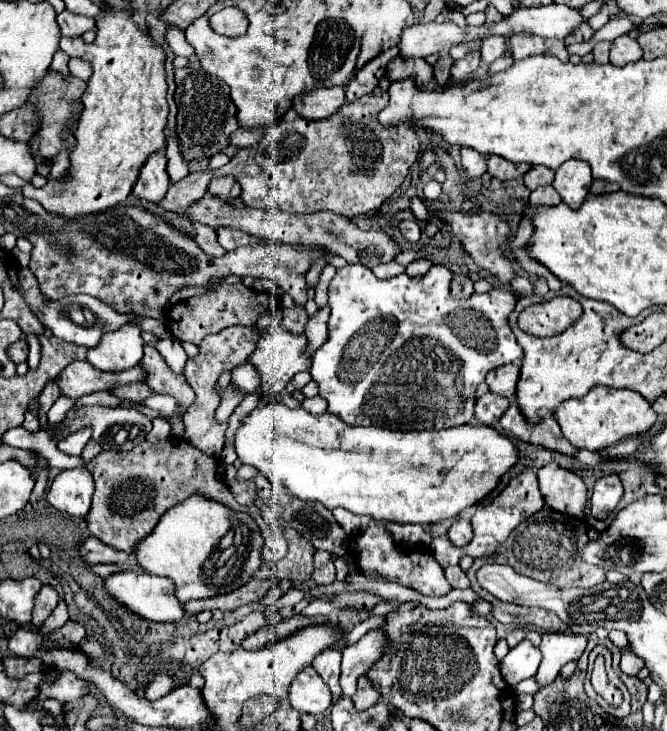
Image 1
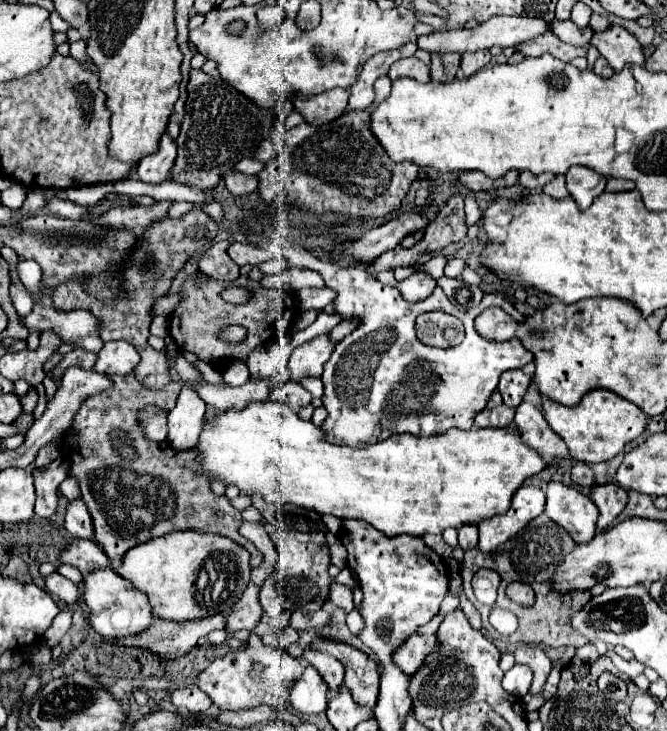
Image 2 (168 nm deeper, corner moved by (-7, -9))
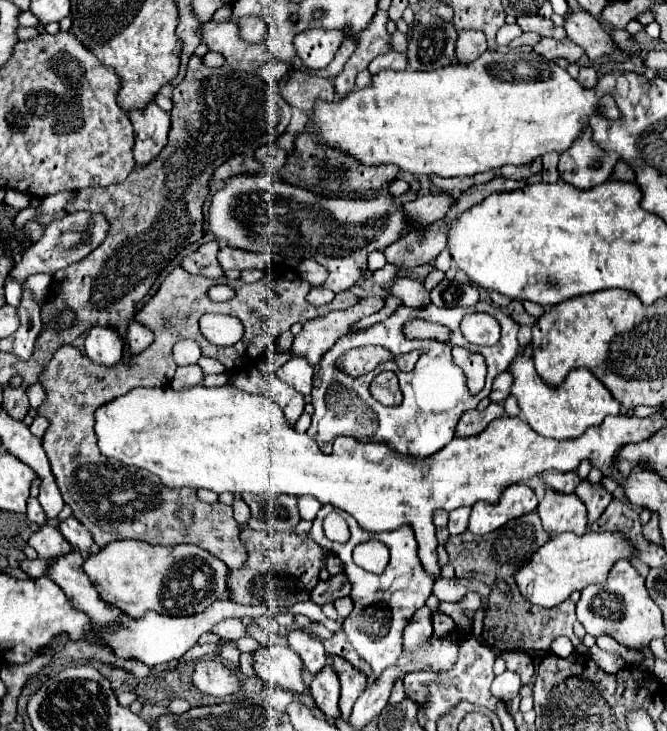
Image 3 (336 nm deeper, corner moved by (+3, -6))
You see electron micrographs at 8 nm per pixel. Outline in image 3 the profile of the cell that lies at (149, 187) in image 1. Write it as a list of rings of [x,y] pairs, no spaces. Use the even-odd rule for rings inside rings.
[[[152,102],[148,108],[132,112],[130,120],[134,126],[134,160],[136,164],[146,166],[154,162],[160,150],[168,144],[170,114]]]

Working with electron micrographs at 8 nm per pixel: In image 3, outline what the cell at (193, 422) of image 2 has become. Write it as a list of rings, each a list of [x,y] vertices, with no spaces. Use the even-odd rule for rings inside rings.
[[[194,364],[194,366],[180,366],[172,378],[172,390],[182,390],[182,388],[190,388],[200,384],[204,378],[202,370]]]

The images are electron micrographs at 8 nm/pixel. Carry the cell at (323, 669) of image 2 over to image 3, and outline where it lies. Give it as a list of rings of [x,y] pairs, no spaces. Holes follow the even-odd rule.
[[[296,630],[296,632],[288,634],[288,642],[290,642],[290,648],[302,658],[306,670],[312,676],[316,676],[328,664],[324,646],[322,646],[322,642],[318,638],[312,638],[306,632]]]

